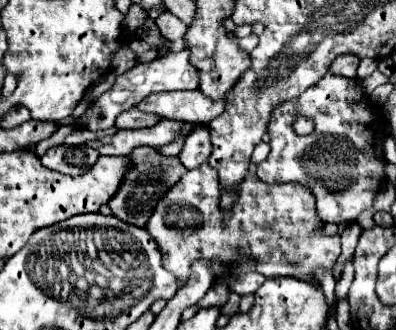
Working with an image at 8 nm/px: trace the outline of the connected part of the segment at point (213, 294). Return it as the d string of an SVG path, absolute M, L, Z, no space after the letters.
M213 283L206 295L196 304L198 308L210 307L212 305L220 305L223 307L228 301L229 287L225 283Z

